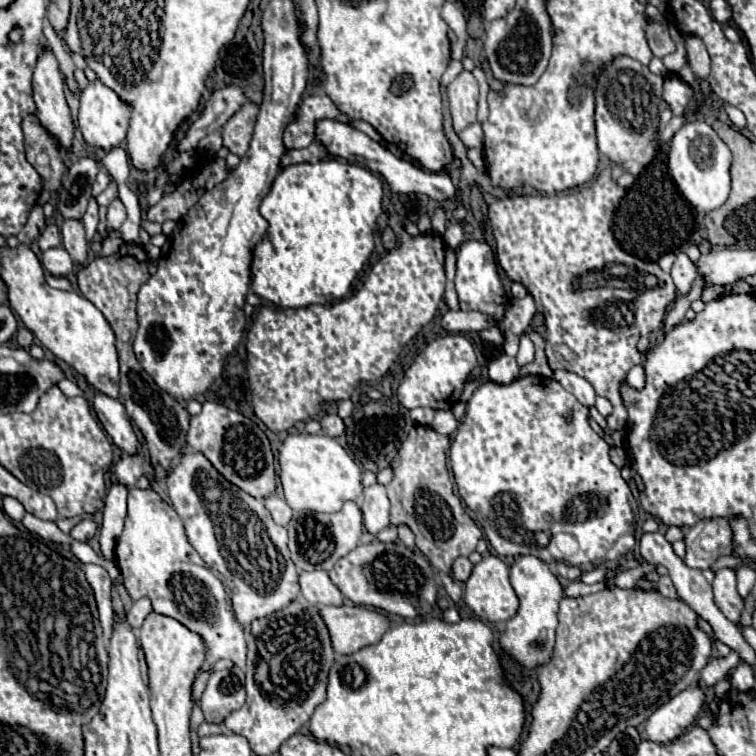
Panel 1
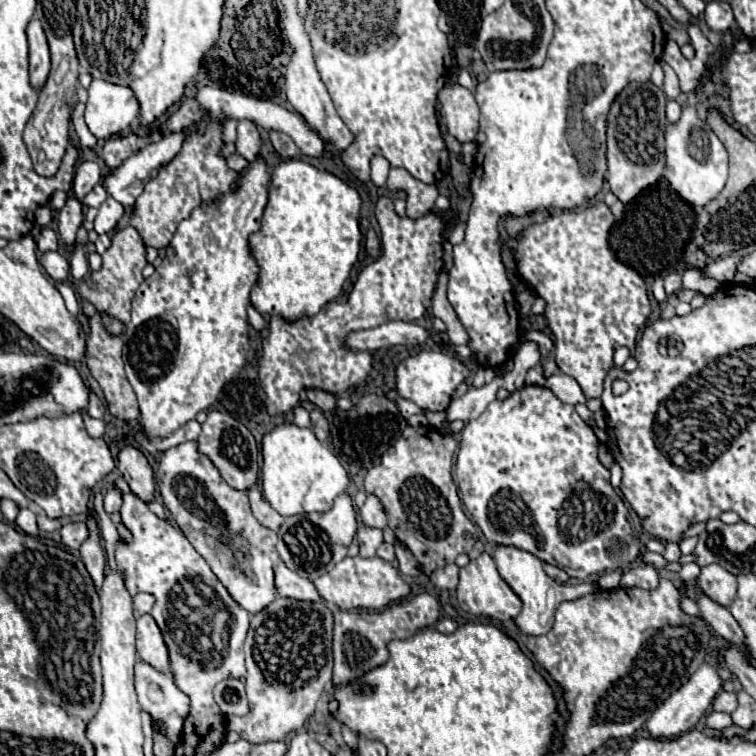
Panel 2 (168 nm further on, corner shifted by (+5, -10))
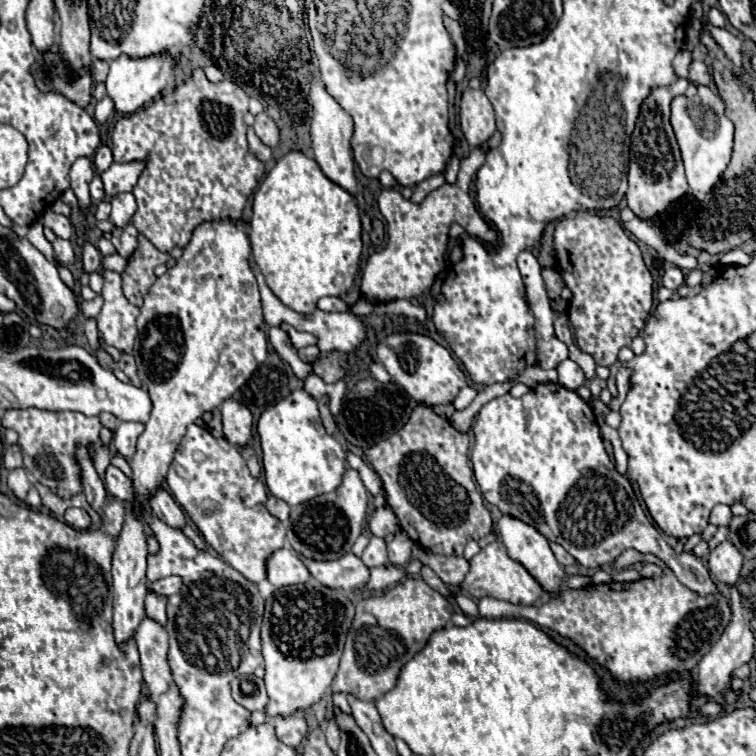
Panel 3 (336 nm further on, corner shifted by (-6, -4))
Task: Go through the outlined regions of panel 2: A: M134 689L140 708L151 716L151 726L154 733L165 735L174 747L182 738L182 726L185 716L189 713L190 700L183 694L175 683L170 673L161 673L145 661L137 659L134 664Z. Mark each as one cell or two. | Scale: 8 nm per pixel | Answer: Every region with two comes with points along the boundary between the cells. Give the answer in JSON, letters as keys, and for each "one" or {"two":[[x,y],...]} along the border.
{"A":"one"}

